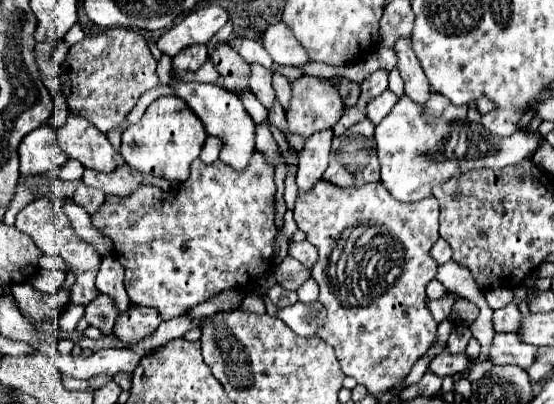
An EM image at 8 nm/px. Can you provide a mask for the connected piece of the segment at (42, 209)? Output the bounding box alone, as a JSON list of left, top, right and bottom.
[16,187,100,307]

